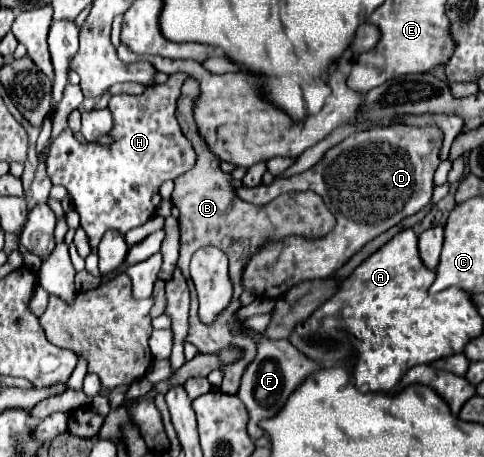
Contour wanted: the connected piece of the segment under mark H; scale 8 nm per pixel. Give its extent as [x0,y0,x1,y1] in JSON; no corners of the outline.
[46,72,196,248]

